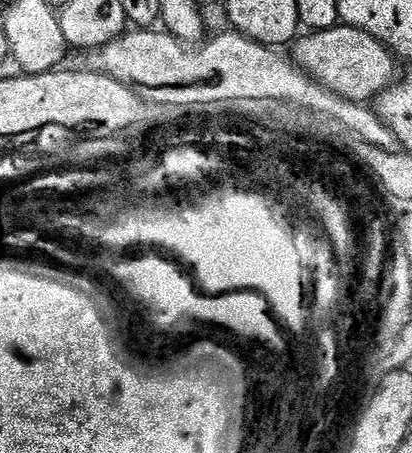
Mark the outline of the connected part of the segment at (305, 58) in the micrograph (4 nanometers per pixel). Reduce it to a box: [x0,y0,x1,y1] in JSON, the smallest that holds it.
[295,24,396,103]

